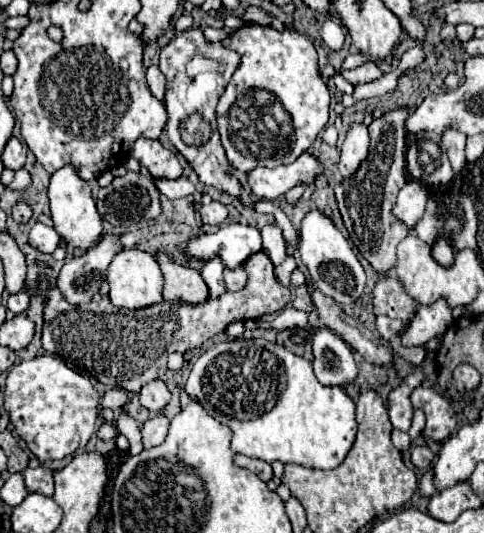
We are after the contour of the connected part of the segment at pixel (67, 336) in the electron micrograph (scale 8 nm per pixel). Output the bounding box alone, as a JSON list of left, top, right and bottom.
[43,251,291,393]

